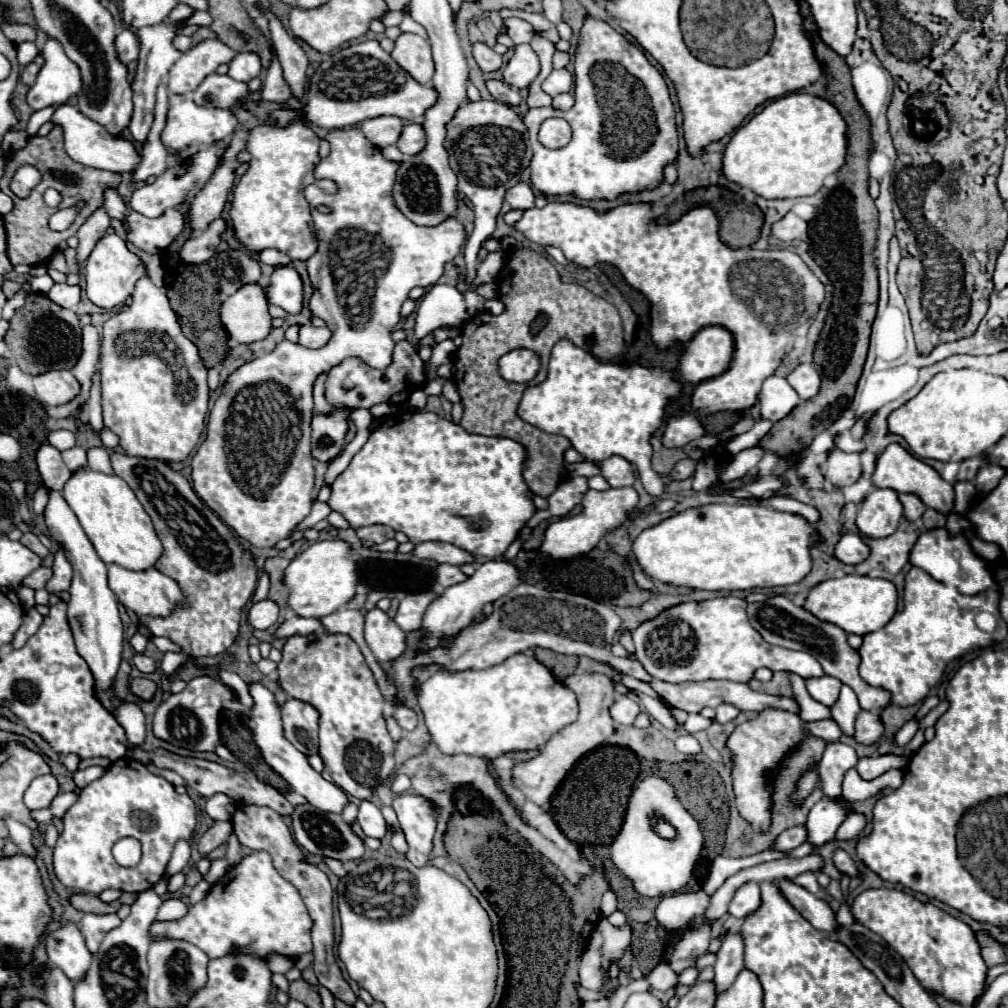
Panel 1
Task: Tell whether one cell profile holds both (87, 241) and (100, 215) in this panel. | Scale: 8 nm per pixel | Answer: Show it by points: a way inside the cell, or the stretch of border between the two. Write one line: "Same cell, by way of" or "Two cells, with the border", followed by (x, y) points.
Same cell, by way of (92, 228)

